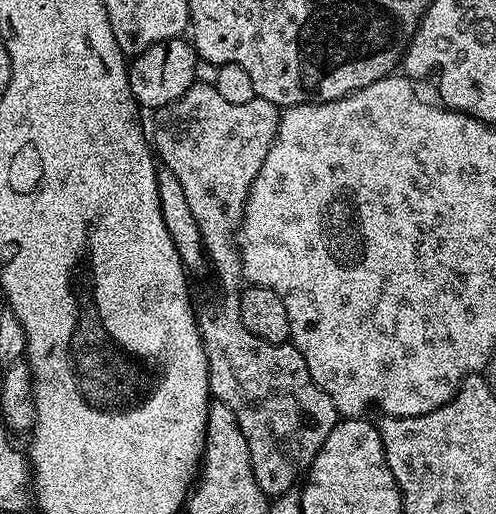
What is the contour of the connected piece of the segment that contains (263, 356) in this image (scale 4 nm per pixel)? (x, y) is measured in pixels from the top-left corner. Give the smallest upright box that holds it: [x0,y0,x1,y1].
[151,82,339,498]

